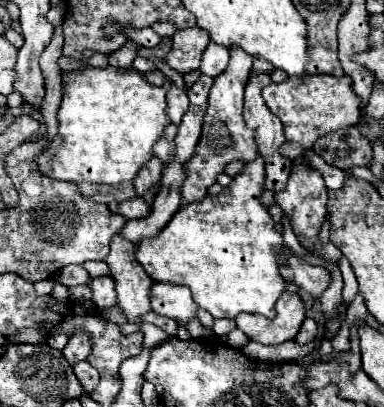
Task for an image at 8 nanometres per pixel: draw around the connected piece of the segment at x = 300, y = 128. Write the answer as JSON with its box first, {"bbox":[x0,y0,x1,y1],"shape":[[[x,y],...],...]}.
{"bbox":[262,74,360,160],"shape":[[[308,74],[306,78],[286,78],[280,84],[270,82],[262,88],[262,98],[266,100],[266,106],[282,120],[286,142],[278,148],[278,152],[290,160],[296,160],[304,152],[312,150],[320,136],[340,128],[350,128],[360,118],[360,98],[352,94],[352,80],[348,76],[336,78],[326,74]]]}

